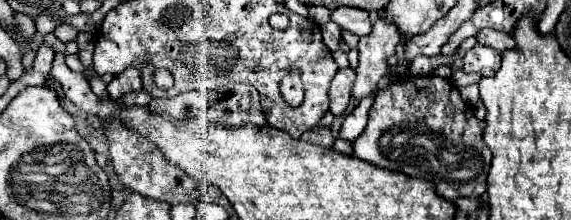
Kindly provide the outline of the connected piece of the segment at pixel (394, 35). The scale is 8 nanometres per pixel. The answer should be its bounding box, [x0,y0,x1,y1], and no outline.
[353,18,401,100]

